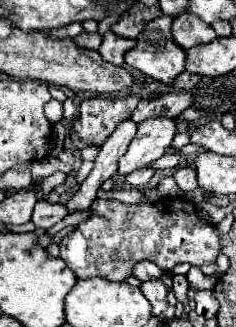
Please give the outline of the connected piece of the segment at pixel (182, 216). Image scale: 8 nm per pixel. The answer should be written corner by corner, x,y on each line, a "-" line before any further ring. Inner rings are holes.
168,197
160,199
158,205
124,205
120,201
108,201
108,199
96,199
90,207
90,217
76,225
74,231
70,231
60,241
60,257
62,261
74,271
78,279
90,279
90,277
104,277
110,281
124,281
132,275
132,265
136,261
154,261
162,271
170,271
178,263
190,263
190,265
208,265
216,263
216,257
220,253
220,239
214,231
214,225
198,217
196,205
186,197

